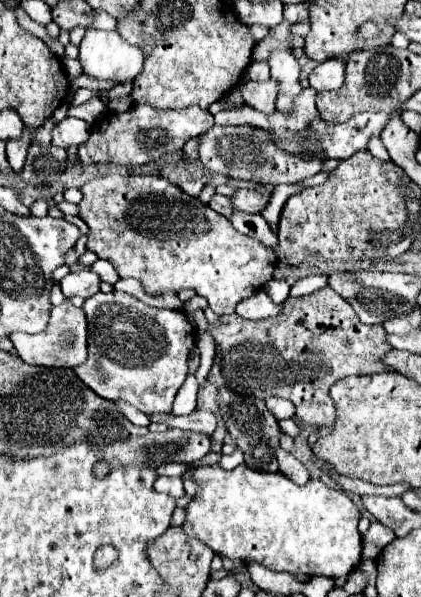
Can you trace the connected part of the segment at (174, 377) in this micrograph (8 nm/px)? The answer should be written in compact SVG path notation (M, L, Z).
M120 291L96 293L84 301L82 309L88 319L88 359L74 369L76 375L102 399L128 401L148 417L154 413L172 413L176 391L188 373L188 353L194 347L194 327L186 321L184 313L148 307L140 299Z

